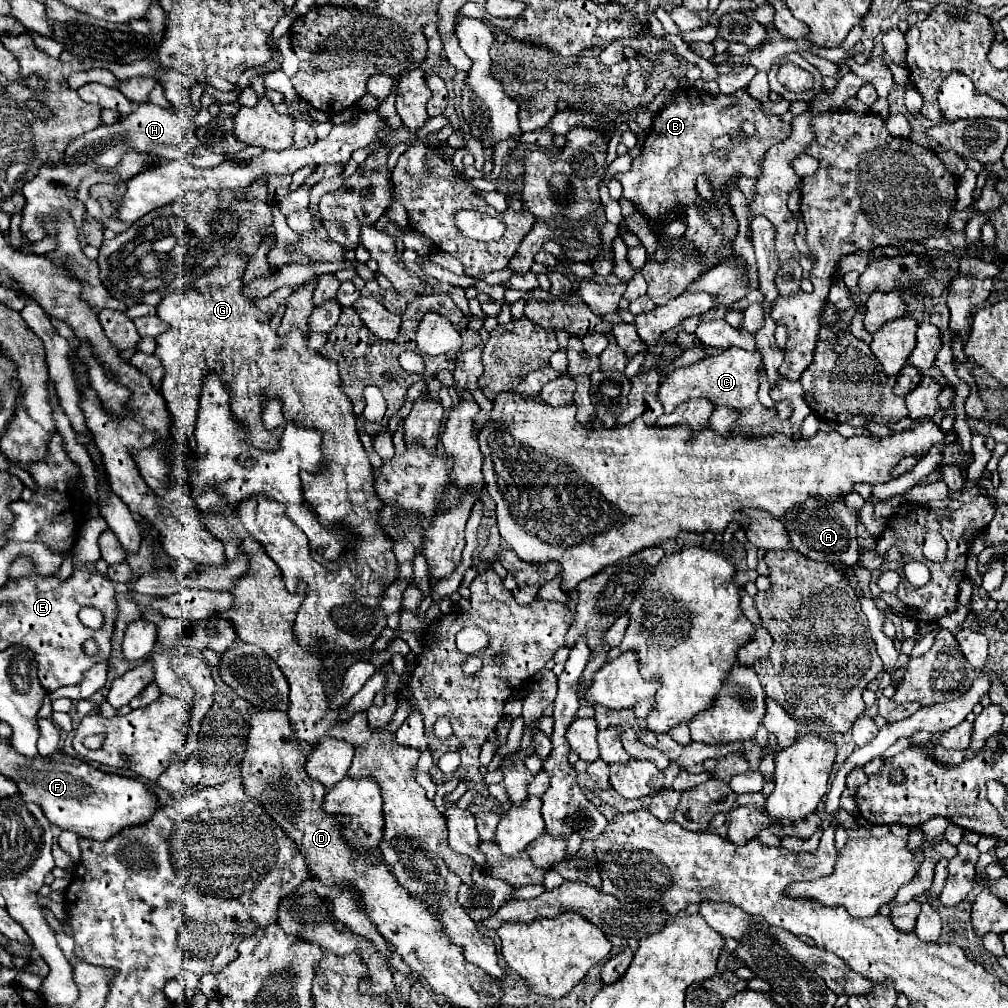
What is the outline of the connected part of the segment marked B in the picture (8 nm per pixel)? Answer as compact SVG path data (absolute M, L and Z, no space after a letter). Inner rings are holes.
M693 87L679 89L671 95L671 101L655 115L651 131L641 147L641 153L633 159L631 171L615 175L615 179L623 185L623 195L637 207L637 211L641 215L645 215L651 223L661 225L661 223L673 221L679 215L681 207L685 209L687 205L693 205L699 199L699 193L695 189L695 181L699 175L705 175L707 181L711 181L711 185L715 185L715 193L719 193L719 201L729 203L729 195L731 195L731 189L737 187L737 179L739 177L759 179L765 151L771 145L785 141L789 135L791 135L791 123L783 123L779 115L765 115L763 103L759 99L751 97L745 89L739 89L731 95L721 95L721 93L711 95L707 91L697 91ZM747 121L755 125L755 135L739 139L739 135L743 133L741 125ZM723 135L733 135L735 141L733 141L731 149L715 149L713 147L713 141Z

